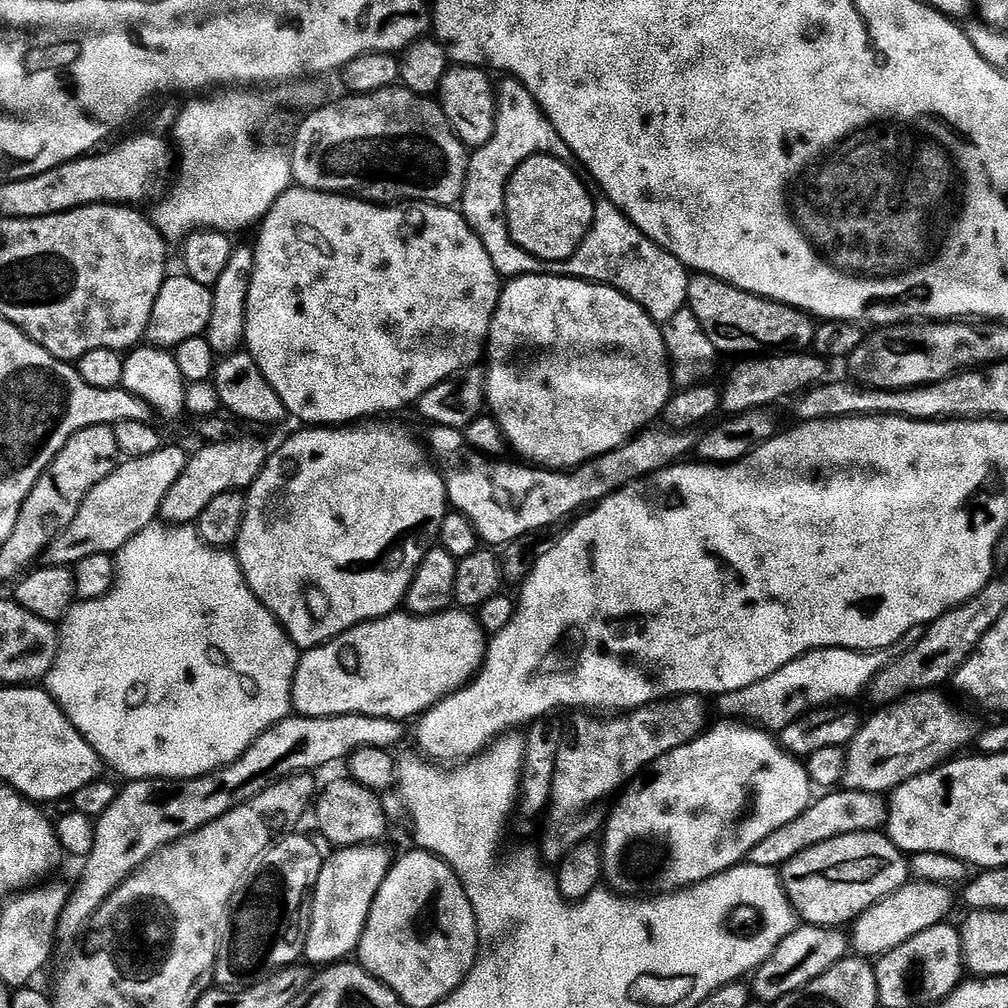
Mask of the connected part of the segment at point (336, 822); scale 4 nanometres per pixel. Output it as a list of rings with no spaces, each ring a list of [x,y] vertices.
[[[343,778],[344,780],[332,780],[329,782],[328,785],[321,787],[319,789],[318,795],[315,797],[314,800],[314,810],[316,806],[316,828],[318,831],[321,832],[322,835],[325,836],[326,839],[329,840],[330,843],[334,844],[337,849],[342,849],[346,847],[357,847],[359,844],[375,844],[377,842],[383,841],[383,836],[388,832],[388,816],[384,813],[384,804],[379,795],[377,793],[371,792],[366,786],[362,786],[357,782],[357,780],[351,778]]]

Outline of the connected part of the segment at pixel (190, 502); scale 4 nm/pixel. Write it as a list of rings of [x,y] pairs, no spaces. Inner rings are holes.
[[[252,436],[213,440],[203,446],[205,448],[189,455],[186,470],[182,470],[182,478],[178,478],[174,486],[170,486],[170,494],[166,494],[160,507],[161,521],[170,524],[192,524],[199,521],[202,510],[206,510],[206,506],[210,506],[210,502],[214,502],[218,494],[251,488],[258,474],[262,474],[270,455],[270,448]]]

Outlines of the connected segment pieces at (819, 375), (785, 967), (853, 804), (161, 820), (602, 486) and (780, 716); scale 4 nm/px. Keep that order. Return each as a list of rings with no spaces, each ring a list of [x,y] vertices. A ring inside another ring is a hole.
[[[815,351],[786,352],[783,354],[760,354],[755,358],[744,358],[740,365],[722,384],[722,408],[725,413],[739,414],[762,410],[783,396],[795,397],[821,383],[828,372],[829,361],[817,356]],[[796,392],[796,393],[795,393]]]
[[[801,923],[789,936],[782,938],[782,942],[778,942],[774,954],[770,954],[762,967],[756,969],[750,980],[753,997],[757,1001],[765,1000],[768,1006],[772,1006],[783,996],[789,996],[806,986],[806,982],[814,982],[818,974],[826,974],[826,970],[830,970],[834,962],[849,955],[850,940],[842,933],[840,928],[823,928],[817,924]]]
[[[828,790],[821,796],[824,796],[821,800],[820,797],[813,799],[808,809],[798,814],[798,818],[794,818],[794,822],[786,822],[786,826],[778,826],[774,834],[766,834],[766,838],[762,838],[762,842],[758,842],[758,846],[750,850],[747,863],[779,869],[790,858],[794,858],[794,854],[800,854],[802,850],[816,846],[818,842],[826,842],[842,834],[875,832],[883,829],[888,823],[887,803],[875,792]]]
[[[290,714],[285,718],[285,720],[280,720],[274,726],[270,726],[265,730],[263,734],[257,738],[254,743],[252,743],[244,753],[237,758],[234,763],[228,764],[225,768],[220,768],[217,772],[211,772],[205,776],[199,776],[198,778],[190,778],[189,780],[133,780],[131,782],[125,783],[125,788],[121,787],[116,793],[114,802],[110,802],[110,810],[106,810],[100,816],[95,817],[94,823],[96,826],[96,833],[94,834],[94,850],[90,850],[90,854],[83,857],[82,864],[84,864],[84,869],[80,872],[80,881],[76,884],[75,888],[71,891],[69,895],[68,902],[62,914],[60,915],[60,924],[56,928],[56,940],[62,942],[65,940],[66,943],[75,945],[77,941],[81,939],[81,936],[85,933],[85,930],[89,927],[90,921],[93,916],[96,915],[97,909],[100,908],[102,902],[114,891],[118,885],[123,881],[127,880],[137,868],[140,867],[144,861],[148,860],[153,853],[158,850],[162,850],[167,844],[173,844],[178,838],[182,838],[186,834],[198,830],[202,826],[206,826],[210,822],[214,822],[226,814],[230,810],[234,810],[238,806],[242,806],[250,798],[254,798],[258,794],[262,794],[262,790],[266,790],[271,784],[276,783],[278,780],[284,780],[288,776],[297,776],[300,772],[310,772],[315,773],[316,768],[324,768],[327,764],[332,764],[335,760],[340,760],[340,762],[347,761],[348,757],[356,751],[357,748],[383,748],[385,750],[395,749],[395,744],[399,742],[404,736],[405,725],[398,720],[391,720],[390,718],[378,718],[377,716],[367,716],[366,714],[342,714],[341,716],[301,716],[299,714]]]
[[[438,424],[427,430],[426,444],[440,469],[440,475],[444,477],[449,505],[470,518],[470,522],[474,522],[474,530],[488,546],[503,546],[527,532],[552,528],[563,516],[576,511],[579,513],[585,506],[605,500],[635,480],[643,480],[654,472],[661,472],[662,469],[683,461],[683,456],[688,451],[691,453],[694,448],[693,437],[688,437],[690,435],[687,431],[645,430],[621,448],[587,460],[578,468],[549,470],[543,466],[529,466],[524,462],[503,464],[503,459],[481,456],[469,448],[468,441],[459,428]]]
[[[816,648],[804,656],[794,658],[782,670],[774,670],[770,678],[754,682],[737,692],[719,697],[718,704],[724,712],[733,712],[733,717],[743,718],[753,725],[763,725],[768,730],[779,730],[803,716],[809,710],[831,705],[833,702],[848,702],[851,696],[865,691],[865,657],[849,648]]]

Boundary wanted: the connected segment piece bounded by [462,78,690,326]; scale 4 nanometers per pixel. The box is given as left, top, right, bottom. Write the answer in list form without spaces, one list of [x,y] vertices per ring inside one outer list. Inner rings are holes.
[[[511,78],[499,81],[496,88],[496,125],[490,142],[471,153],[468,162],[468,177],[464,183],[462,197],[462,215],[464,220],[478,234],[482,246],[486,246],[486,254],[490,254],[490,262],[494,262],[494,270],[501,278],[517,276],[535,276],[551,273],[553,276],[570,276],[577,280],[591,280],[594,284],[609,284],[626,294],[634,302],[638,302],[650,314],[657,324],[667,324],[674,314],[678,314],[688,303],[689,269],[684,267],[674,254],[670,254],[662,246],[658,246],[618,206],[603,198],[595,201],[592,228],[588,236],[581,241],[575,254],[564,261],[538,260],[511,240],[507,226],[507,214],[504,208],[504,192],[508,179],[520,164],[532,155],[552,155],[568,165],[575,165],[577,158],[562,142],[562,134],[554,130],[554,126],[546,118],[546,114],[538,106],[534,94],[522,86],[522,82]]]

